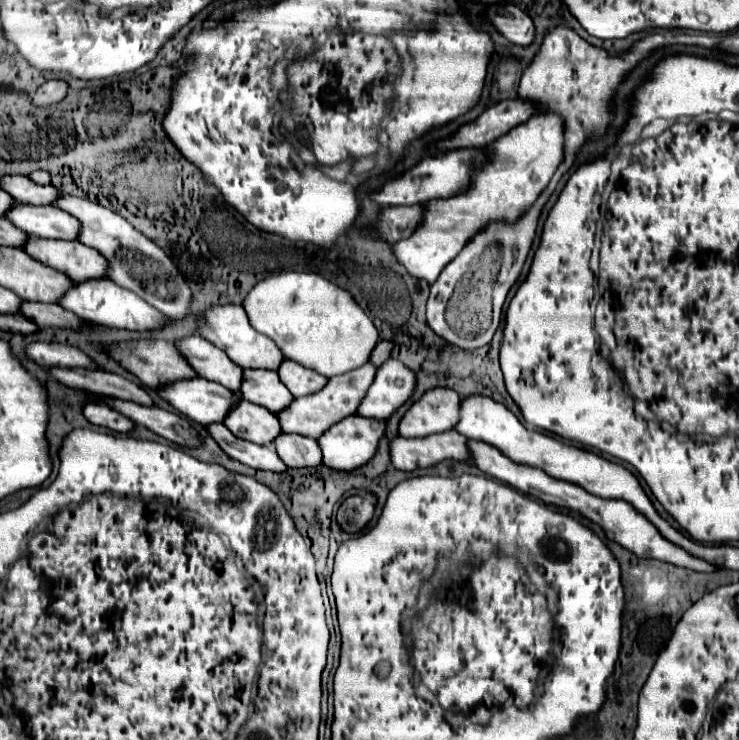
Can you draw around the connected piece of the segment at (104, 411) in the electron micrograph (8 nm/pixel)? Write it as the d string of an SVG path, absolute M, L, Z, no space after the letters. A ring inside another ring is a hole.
M86 403L82 409L82 415L92 423L92 425L100 425L100 427L108 427L112 431L118 433L128 433L134 423L126 417L122 417L120 413L116 413L114 409L100 405L100 403Z

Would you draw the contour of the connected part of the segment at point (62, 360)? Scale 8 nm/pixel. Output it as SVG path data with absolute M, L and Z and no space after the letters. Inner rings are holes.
M30 343L26 347L26 357L36 361L42 367L48 365L60 365L60 367L86 367L94 369L94 363L76 347L70 345L58 345L58 343Z

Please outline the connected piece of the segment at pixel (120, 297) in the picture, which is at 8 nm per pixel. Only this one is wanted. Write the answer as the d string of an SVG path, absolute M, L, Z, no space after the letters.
M88 279L84 283L76 283L76 287L72 287L72 289L74 291L68 291L68 295L64 295L64 299L60 299L58 305L64 307L66 311L76 313L82 319L88 319L94 323L104 323L108 327L130 329L130 331L152 331L152 329L166 325L166 315L162 315L160 311L150 307L144 299L140 299L132 291L118 287L116 283L112 283L108 279Z

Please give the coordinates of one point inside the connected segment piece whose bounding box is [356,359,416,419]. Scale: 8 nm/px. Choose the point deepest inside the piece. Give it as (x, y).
(394, 383)

